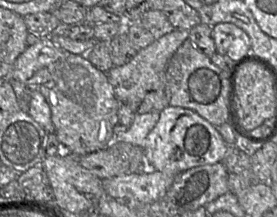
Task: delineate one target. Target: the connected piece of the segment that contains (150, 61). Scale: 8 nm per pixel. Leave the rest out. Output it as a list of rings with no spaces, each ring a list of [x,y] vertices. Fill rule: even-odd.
[[[174,29],[156,38],[150,45],[137,51],[136,55],[122,66],[113,66],[106,74],[116,98],[126,104],[134,114],[160,112],[168,106],[165,95],[165,72],[177,49],[188,39],[188,31]]]

